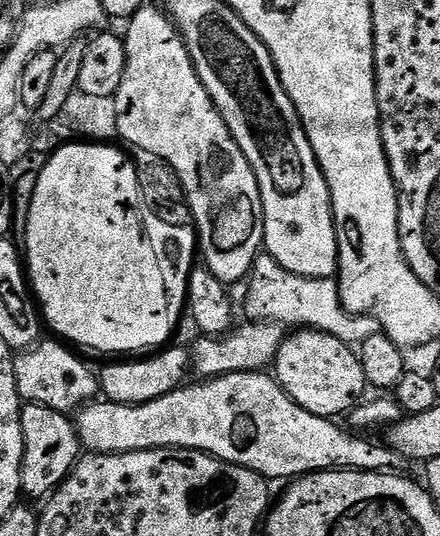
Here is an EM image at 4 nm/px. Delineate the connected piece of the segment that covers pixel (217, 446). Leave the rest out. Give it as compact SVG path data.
M235 372L234 374L226 374L225 376L213 376L205 379L203 382L196 383L200 384L189 383L187 386L175 388L170 394L166 394L154 402L146 402L145 404L114 404L111 402L103 402L104 404L100 404L101 402L93 402L84 405L74 416L76 432L80 435L81 445L92 454L97 452L145 452L146 450L154 450L155 448L192 448L196 452L205 452L208 456L216 456L220 460L237 464L246 470L254 470L269 482L275 482L275 480L288 482L293 478L311 476L313 472L331 472L333 470L386 472L389 474L400 474L405 471L406 461L404 457L399 456L393 448L389 448L383 443L380 443L381 445L371 444L371 442L368 441L371 439L365 438L360 434L353 434L347 427L344 427L345 429L339 428L339 426L336 425L339 423L337 423L335 419L326 416L315 416L314 414L310 414L310 410L302 410L302 406L294 403L292 399L285 394L283 388L276 383L275 379L264 372Z

